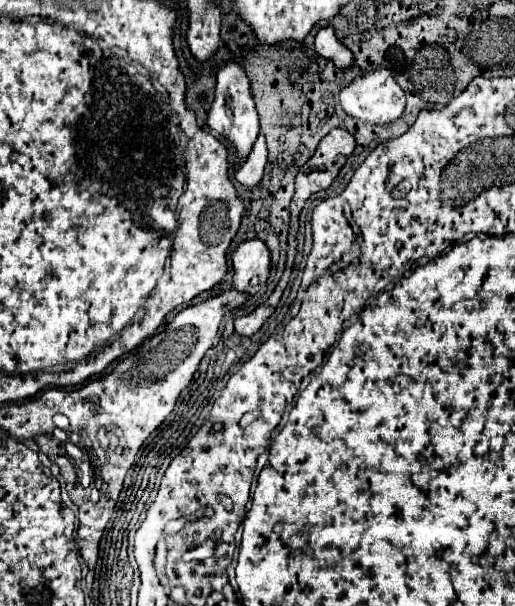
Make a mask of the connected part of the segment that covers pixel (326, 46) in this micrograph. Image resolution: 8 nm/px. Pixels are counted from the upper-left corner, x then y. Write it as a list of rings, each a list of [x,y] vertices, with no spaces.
[[[323,27],[323,29],[319,29],[319,33],[317,33],[317,37],[315,37],[315,51],[317,51],[321,57],[333,61],[335,67],[339,67],[339,69],[349,69],[349,67],[355,63],[353,53],[351,53],[343,43],[337,41],[333,27]]]

